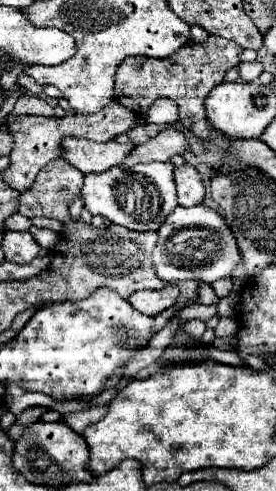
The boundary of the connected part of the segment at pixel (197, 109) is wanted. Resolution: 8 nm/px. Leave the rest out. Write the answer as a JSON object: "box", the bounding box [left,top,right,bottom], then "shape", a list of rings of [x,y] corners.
{"box":[115,35,243,141],"shape":[[[211,35],[207,41],[203,43],[195,43],[189,41],[181,47],[181,51],[173,53],[167,59],[149,59],[149,57],[127,57],[117,73],[115,73],[115,99],[127,107],[129,111],[133,111],[137,115],[135,125],[145,125],[145,117],[147,111],[151,107],[151,103],[155,99],[161,97],[169,97],[177,103],[179,109],[179,123],[189,129],[195,137],[199,137],[201,141],[209,139],[209,125],[207,125],[207,117],[205,117],[205,95],[209,93],[209,89],[213,89],[215,85],[219,85],[225,77],[225,73],[239,65],[239,53],[243,51],[243,47],[239,47],[233,41],[221,39]]]}

